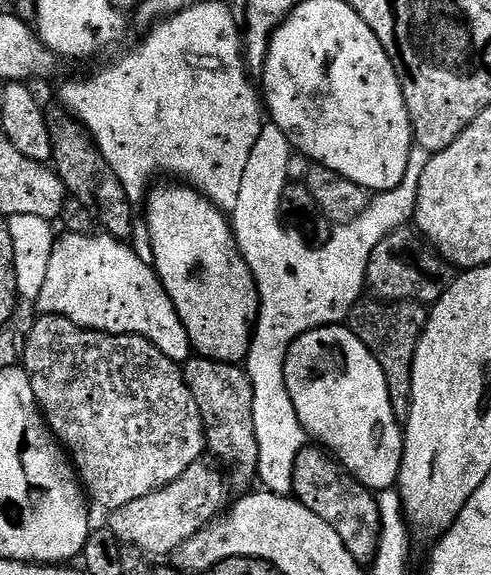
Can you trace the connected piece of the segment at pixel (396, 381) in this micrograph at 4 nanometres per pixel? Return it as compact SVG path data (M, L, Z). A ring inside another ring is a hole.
M414 300L409 302L370 301L356 302L345 319L346 325L355 333L357 340L361 340L361 344L365 344L369 352L373 352L377 364L381 364L392 399L410 399L411 365L419 337L427 323L428 307Z

